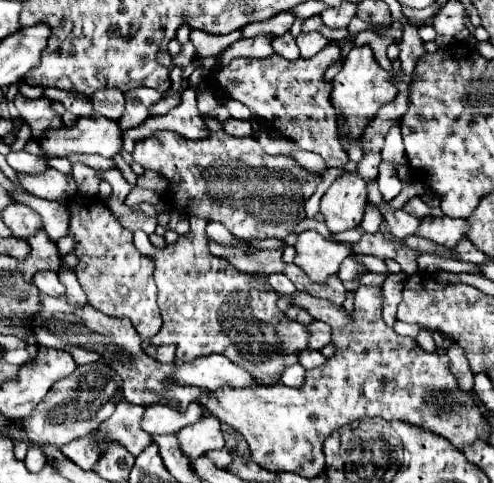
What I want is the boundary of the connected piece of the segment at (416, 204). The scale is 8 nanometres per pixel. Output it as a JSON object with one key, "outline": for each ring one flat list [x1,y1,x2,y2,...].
{"outline":[[414,197,409,200,403,207,403,210,411,215,419,218,427,216,427,214,443,214,440,207,429,207,425,204,420,197]]}

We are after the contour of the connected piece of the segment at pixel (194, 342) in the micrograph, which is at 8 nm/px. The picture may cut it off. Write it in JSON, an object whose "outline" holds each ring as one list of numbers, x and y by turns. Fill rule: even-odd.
{"outline":[[192,215,188,219,190,219,190,235,178,237,176,243,166,245,164,249,156,249,148,241,148,235,144,231,134,231,136,247,142,253,152,255,152,259,156,261,154,279,158,285,158,307,162,313,162,329,156,337,150,339,150,345,156,347,156,345,176,343,178,359,192,359,192,357,200,357,200,355,208,355,208,353,222,353,228,359,232,359,236,365,246,369,260,385,270,385,268,381,278,383,282,371,290,363,298,363,298,353,302,349,306,349,306,341,308,341,306,327,296,321,288,321,284,317,284,313,278,311,278,307,276,307,278,295,270,287,268,277,262,277,264,285,268,287,266,291,254,289,248,281,248,275,240,273,230,263,208,253,208,247,206,247,208,237,204,233,204,225,208,223,206,219,192,217]]}

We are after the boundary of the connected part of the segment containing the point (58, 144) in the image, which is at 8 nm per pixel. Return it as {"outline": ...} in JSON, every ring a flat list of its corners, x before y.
{"outline":[[88,115,80,117,74,127,64,127,52,133,44,145,40,145,48,157,66,157,70,153,96,153,102,157,114,157,122,151,124,131,118,121]]}

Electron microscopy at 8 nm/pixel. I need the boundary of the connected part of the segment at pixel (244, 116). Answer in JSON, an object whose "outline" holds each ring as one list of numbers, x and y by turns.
{"outline":[[230,99,226,105,228,105,228,113,230,113,232,119,242,119,242,121,250,121,250,119,252,119,252,113,250,113,248,107,242,105,240,101]]}

